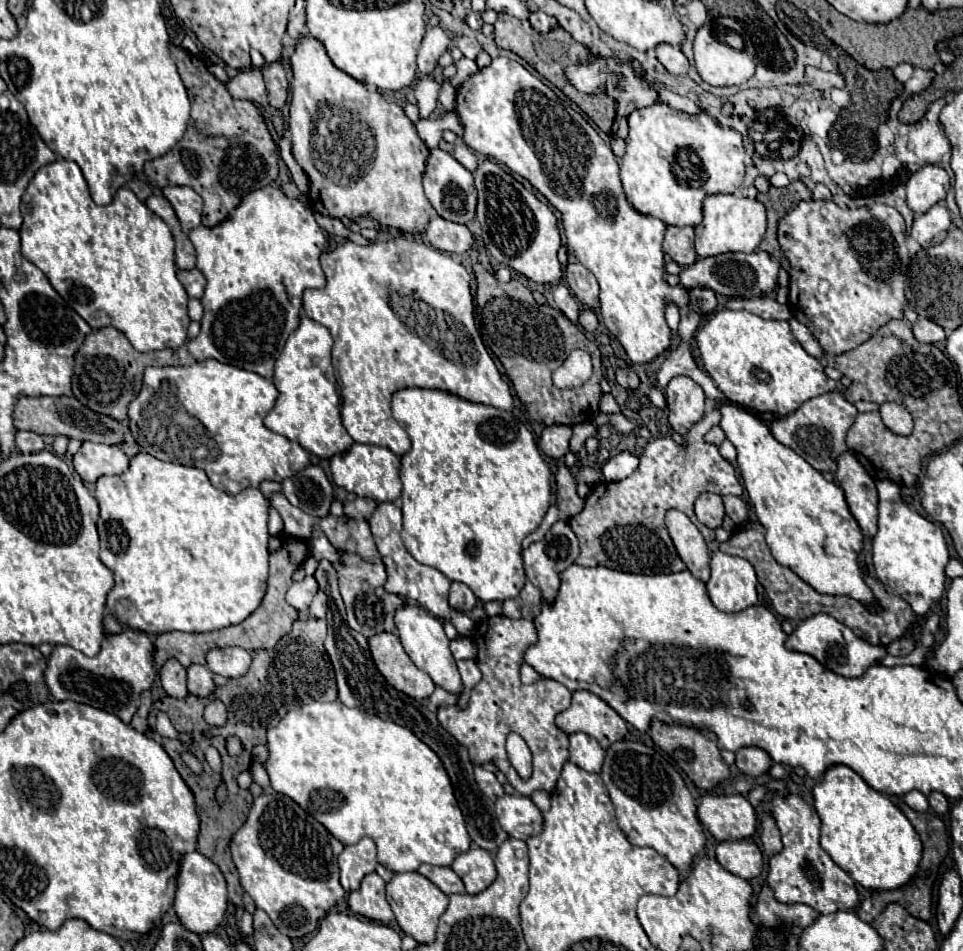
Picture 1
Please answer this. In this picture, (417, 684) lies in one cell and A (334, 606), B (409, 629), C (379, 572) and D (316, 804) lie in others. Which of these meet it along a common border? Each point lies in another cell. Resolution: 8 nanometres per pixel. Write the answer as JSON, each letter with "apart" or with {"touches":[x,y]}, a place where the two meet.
{"A":{"touches":[385,679]},"B":{"touches":[412,660]},"C":{"touches":[381,632]},"D":"apart"}

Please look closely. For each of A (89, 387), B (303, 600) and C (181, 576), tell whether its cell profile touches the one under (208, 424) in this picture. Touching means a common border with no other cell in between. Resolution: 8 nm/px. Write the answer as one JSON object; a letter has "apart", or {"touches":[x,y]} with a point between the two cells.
{"A":{"touches":[141,383]},"B":"apart","C":{"touches":[198,468]}}

